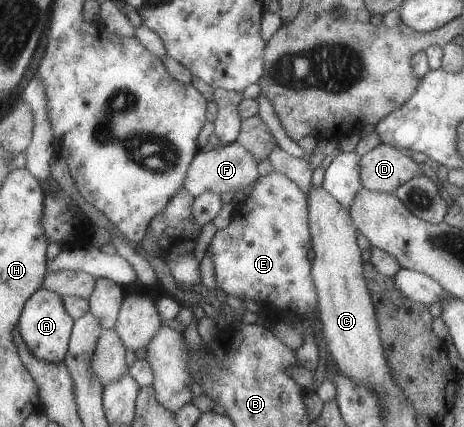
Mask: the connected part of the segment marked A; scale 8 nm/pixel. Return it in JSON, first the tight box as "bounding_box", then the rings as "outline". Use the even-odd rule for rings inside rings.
{"bounding_box":[16,288,73,364],"outline":[[[40,288],[25,302],[16,326],[23,343],[34,358],[56,364],[64,361],[73,322],[63,309],[60,297]]]}

